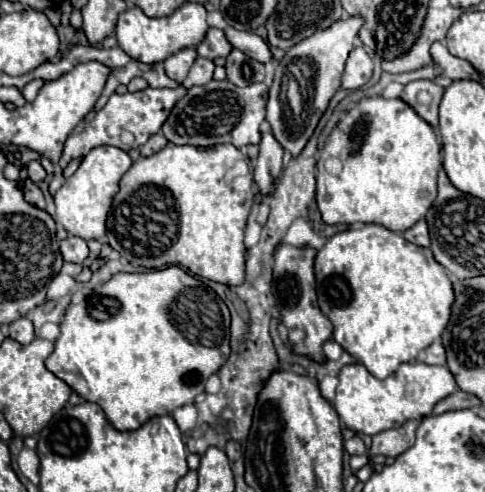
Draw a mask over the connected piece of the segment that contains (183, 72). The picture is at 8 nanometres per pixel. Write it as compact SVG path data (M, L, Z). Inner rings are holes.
M188 47L188 49L182 49L174 55L170 55L166 61L164 61L164 69L166 69L166 75L178 83L182 83L186 77L188 77L188 71L192 67L192 63L196 61L198 53L194 47Z

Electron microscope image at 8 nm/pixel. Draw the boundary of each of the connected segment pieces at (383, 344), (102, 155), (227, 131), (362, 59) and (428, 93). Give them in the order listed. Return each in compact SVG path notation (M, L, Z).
M357 223L355 226L348 227L345 231L332 235L326 245L318 251L316 255L316 261L314 261L314 271L316 271L316 291L318 291L318 305L320 305L320 311L332 321L334 325L334 341L340 343L340 347L344 351L348 351L358 363L362 363L374 377L378 379L384 379L384 377L390 377L400 363L406 363L406 361L414 361L416 355L426 349L432 341L436 341L442 331L446 329L448 321L450 321L450 307L454 303L454 291L452 291L452 283L446 275L446 269L436 263L434 255L430 253L430 249L426 247L418 247L414 243L408 243L400 233L394 233L394 231L388 231L386 227L378 224L363 224Z
M96 147L92 149L78 171L66 179L66 183L54 195L56 203L56 221L64 225L70 235L82 239L102 239L106 233L106 215L112 205L114 195L118 193L120 177L130 169L132 159L124 149L118 147Z
M212 79L206 85L190 87L188 93L178 99L170 117L162 125L164 137L174 145L194 145L194 147L214 147L222 143L232 143L242 149L248 145L258 145L260 127L264 123L264 109L268 103L268 87L264 83L254 83L246 87L236 87L230 81Z
M358 45L348 55L346 69L342 75L342 89L346 89L346 91L360 89L370 81L370 77L372 77L372 59L366 53L366 49L362 45Z
M412 81L404 87L400 99L406 101L428 125L438 127L438 105L444 89L434 81Z

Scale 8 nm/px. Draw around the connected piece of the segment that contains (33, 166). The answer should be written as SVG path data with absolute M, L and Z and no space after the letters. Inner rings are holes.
M30 161L30 163L28 163L28 177L30 177L34 183L40 183L40 181L46 177L46 171L44 171L44 167L40 165L40 161Z

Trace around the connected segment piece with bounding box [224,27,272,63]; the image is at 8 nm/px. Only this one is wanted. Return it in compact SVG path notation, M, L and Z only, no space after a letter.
M232 27L224 29L224 33L226 33L228 41L236 49L244 51L248 57L254 57L256 61L262 61L262 63L272 61L272 49L270 49L270 45L266 45L266 41L260 35L248 33L248 31L236 31Z

